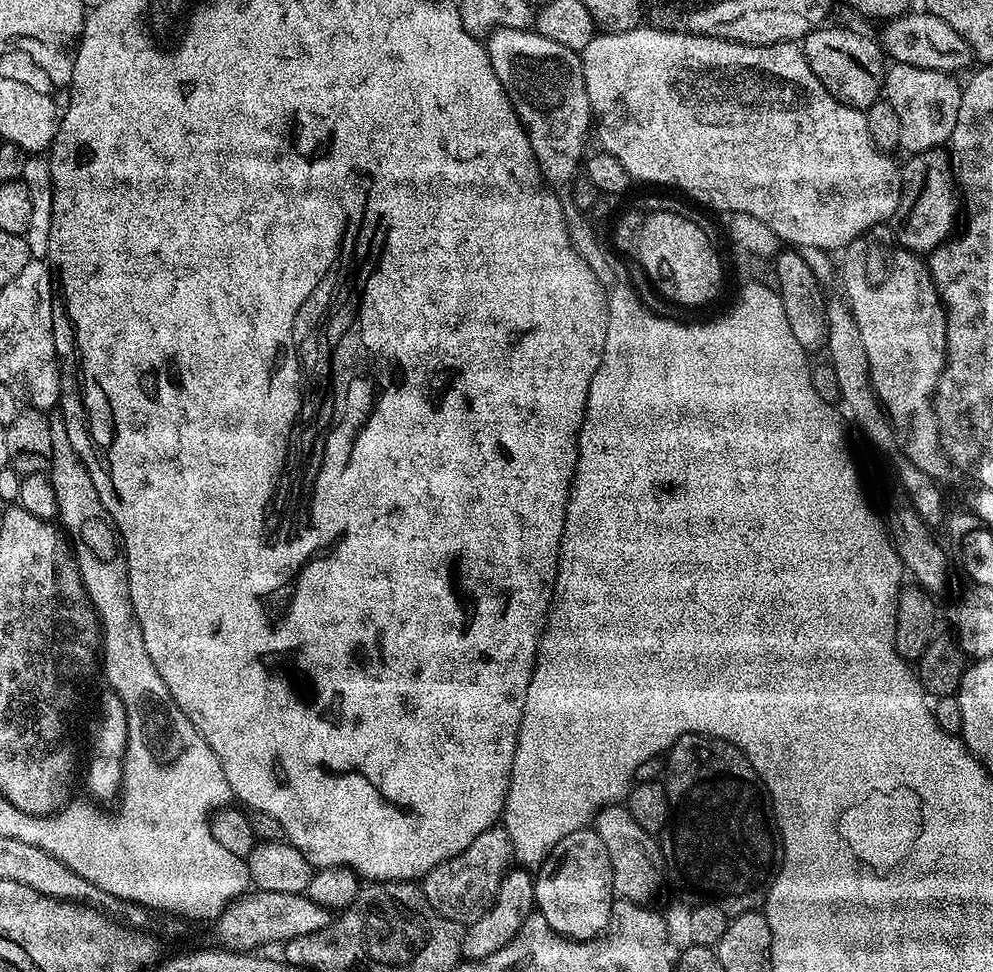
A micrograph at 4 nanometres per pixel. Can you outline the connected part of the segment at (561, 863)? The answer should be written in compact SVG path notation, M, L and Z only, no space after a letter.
M595 827L566 834L539 865L534 879L536 908L559 936L567 936L570 940L593 940L608 927L614 903L610 854L602 838L598 838Z

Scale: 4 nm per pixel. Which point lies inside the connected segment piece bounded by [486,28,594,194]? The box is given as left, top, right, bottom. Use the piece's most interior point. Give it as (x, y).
(545, 82)

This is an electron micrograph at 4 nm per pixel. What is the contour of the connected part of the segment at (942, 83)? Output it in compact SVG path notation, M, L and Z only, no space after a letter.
M893 63L884 73L883 95L898 114L900 148L908 154L925 152L947 145L952 139L954 122L958 122L961 85L947 72L926 70L918 66Z

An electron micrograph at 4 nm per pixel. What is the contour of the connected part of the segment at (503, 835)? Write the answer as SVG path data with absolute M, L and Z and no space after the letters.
M497 826L478 834L462 854L434 866L428 875L423 877L424 896L434 906L434 910L445 920L467 926L478 922L496 901L502 880L514 864L514 853L510 834L503 826Z

